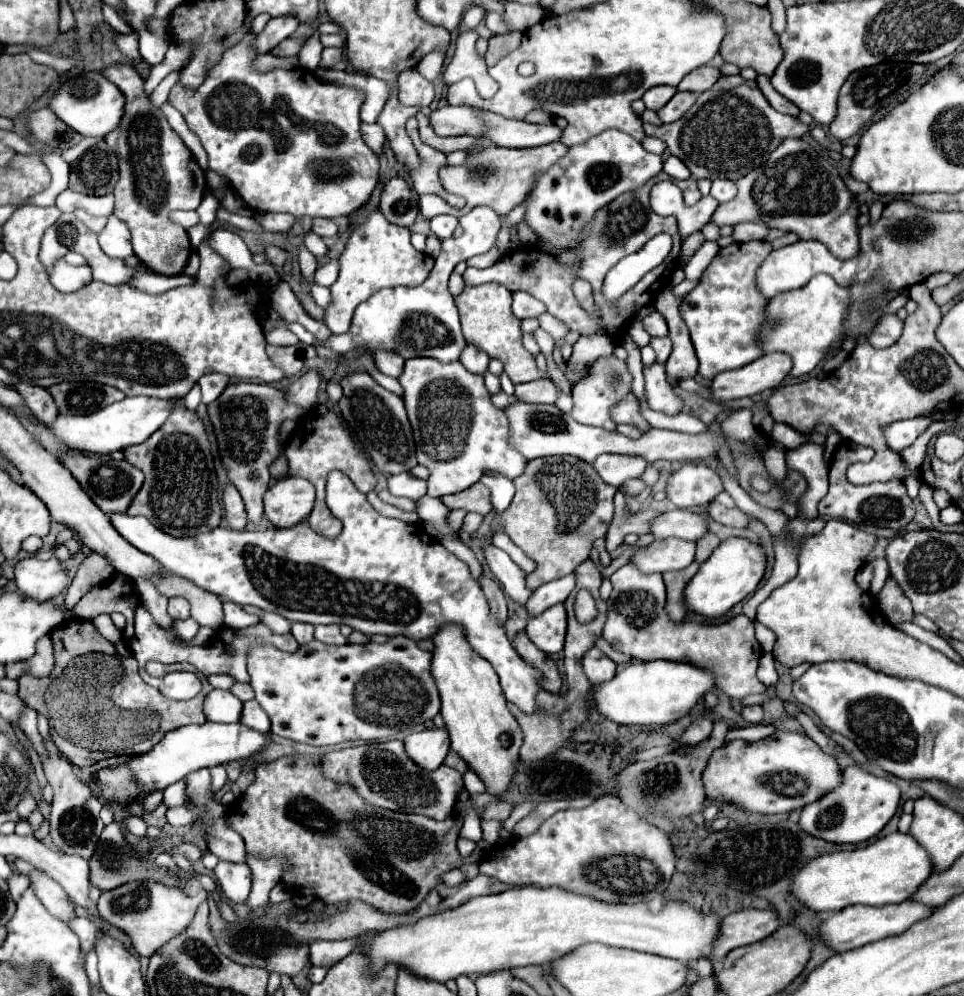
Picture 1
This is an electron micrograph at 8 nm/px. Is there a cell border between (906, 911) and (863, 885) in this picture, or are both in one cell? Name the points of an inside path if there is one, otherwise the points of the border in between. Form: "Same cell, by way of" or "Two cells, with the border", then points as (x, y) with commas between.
Two cells, with the border (823, 917), (839, 912), (839, 910), (843, 910), (847, 906), (860, 904), (879, 907), (887, 904), (901, 904), (901, 902), (911, 899)

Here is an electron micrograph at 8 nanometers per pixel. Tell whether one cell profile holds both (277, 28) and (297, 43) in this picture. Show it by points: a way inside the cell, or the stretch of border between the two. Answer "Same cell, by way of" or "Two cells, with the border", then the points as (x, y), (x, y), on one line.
Two cells, with the border (270, 53), (270, 51), (273, 48), (276, 48), (283, 40), (286, 40), (287, 38), (293, 36)

